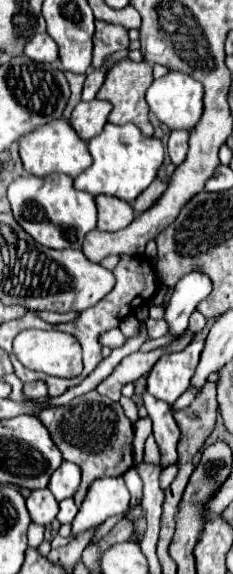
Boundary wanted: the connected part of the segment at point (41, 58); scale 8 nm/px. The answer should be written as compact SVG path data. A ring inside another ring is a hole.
M38 34L26 42L24 54L34 62L56 62L58 46L54 44L54 40L48 34Z

